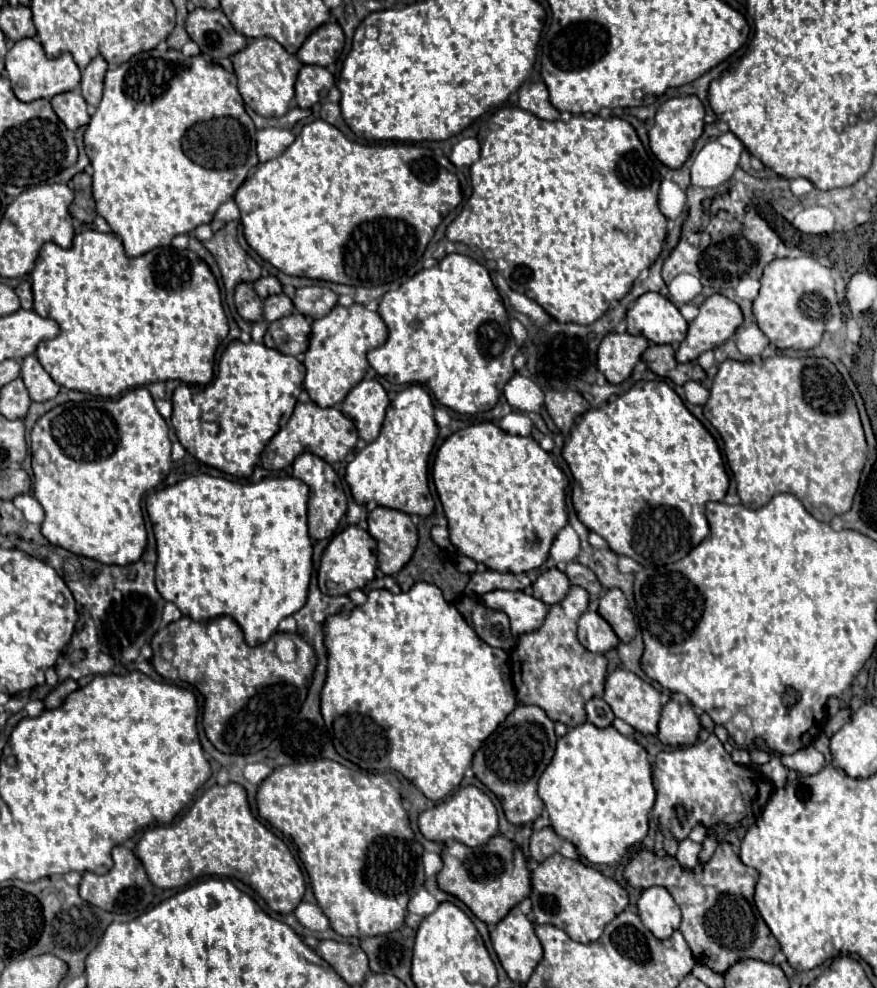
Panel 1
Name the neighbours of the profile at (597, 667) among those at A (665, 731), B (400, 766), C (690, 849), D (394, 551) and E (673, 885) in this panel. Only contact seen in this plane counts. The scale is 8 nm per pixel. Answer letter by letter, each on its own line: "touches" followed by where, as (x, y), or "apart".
A: apart
B: touches (512, 678)
C: apart
D: apart
E: apart

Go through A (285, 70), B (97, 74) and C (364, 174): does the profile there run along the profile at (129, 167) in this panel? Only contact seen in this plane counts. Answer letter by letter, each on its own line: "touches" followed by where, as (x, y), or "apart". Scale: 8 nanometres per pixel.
A: touches (238, 89)
B: touches (103, 89)
C: touches (244, 181)

